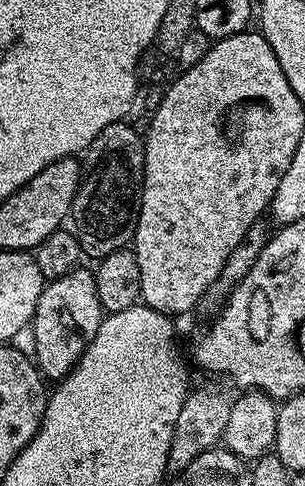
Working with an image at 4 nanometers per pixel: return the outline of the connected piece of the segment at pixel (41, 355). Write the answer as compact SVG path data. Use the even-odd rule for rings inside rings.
M74 267L69 273L50 280L37 301L35 318L29 324L29 335L35 338L33 362L44 380L64 379L74 369L105 318L103 306L97 297L95 272L91 269L86 271L85 267Z

